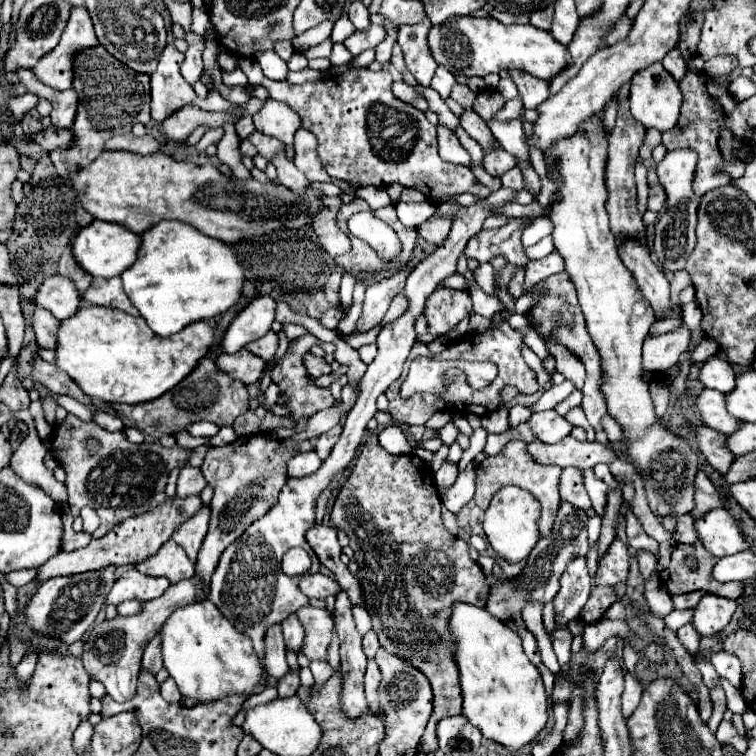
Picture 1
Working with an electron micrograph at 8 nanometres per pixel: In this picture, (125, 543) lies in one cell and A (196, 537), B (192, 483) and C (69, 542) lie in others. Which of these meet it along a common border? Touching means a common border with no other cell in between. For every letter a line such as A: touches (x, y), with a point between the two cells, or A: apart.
A: touches (186, 520)
B: touches (187, 497)
C: touches (77, 548)

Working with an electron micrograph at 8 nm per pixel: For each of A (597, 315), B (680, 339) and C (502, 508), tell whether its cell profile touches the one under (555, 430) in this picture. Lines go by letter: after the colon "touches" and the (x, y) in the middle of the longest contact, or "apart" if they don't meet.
A: apart
B: apart
C: apart

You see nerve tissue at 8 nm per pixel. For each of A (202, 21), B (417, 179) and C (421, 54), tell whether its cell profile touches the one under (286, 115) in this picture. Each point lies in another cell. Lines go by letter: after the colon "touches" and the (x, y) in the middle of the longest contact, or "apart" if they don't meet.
A: apart
B: touches (289, 108)
C: apart

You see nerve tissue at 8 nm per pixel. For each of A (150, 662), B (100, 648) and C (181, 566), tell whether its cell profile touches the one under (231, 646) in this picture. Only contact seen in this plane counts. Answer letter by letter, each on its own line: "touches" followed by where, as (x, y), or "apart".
A: touches (160, 650)
B: touches (177, 607)
C: apart

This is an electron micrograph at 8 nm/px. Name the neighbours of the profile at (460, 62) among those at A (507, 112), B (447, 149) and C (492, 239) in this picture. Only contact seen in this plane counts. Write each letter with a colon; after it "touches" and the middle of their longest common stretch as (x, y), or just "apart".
A: apart
B: apart
C: apart

